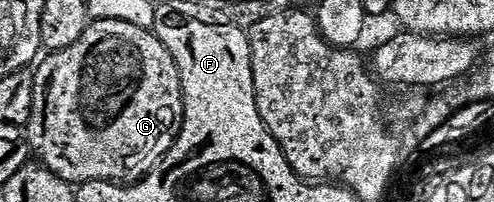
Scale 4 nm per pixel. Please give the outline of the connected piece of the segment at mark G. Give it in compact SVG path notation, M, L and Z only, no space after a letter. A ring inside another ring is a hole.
M94 20L87 25L86 31L71 47L64 48L58 53L51 53L47 58L47 62L39 70L36 70L39 79L49 78L46 82L48 86L46 104L42 106L40 102L35 103L28 123L28 131L30 130L30 136L28 132L28 143L36 158L38 156L37 161L47 170L71 184L81 184L83 182L122 184L127 180L138 180L149 174L150 169L158 165L159 160L172 148L174 136L182 116L182 81L178 75L176 64L172 60L168 48L164 48L162 41L150 30L140 28L136 24L128 24L120 20Z

